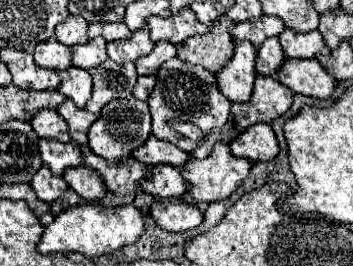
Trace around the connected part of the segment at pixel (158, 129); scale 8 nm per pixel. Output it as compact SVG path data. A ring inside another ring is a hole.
M171 58L167 60L159 72L157 72L157 86L153 88L151 96L149 96L149 112L153 118L153 130L151 134L167 140L175 146L179 146L185 152L193 152L197 148L197 142L181 136L171 124L169 120L183 120L183 122L193 122L197 124L205 134L213 128L219 128L227 122L229 118L229 110L231 110L231 100L221 94L219 86L217 86L217 78L215 74L211 74L205 68L199 68L195 64L189 64L181 58Z

